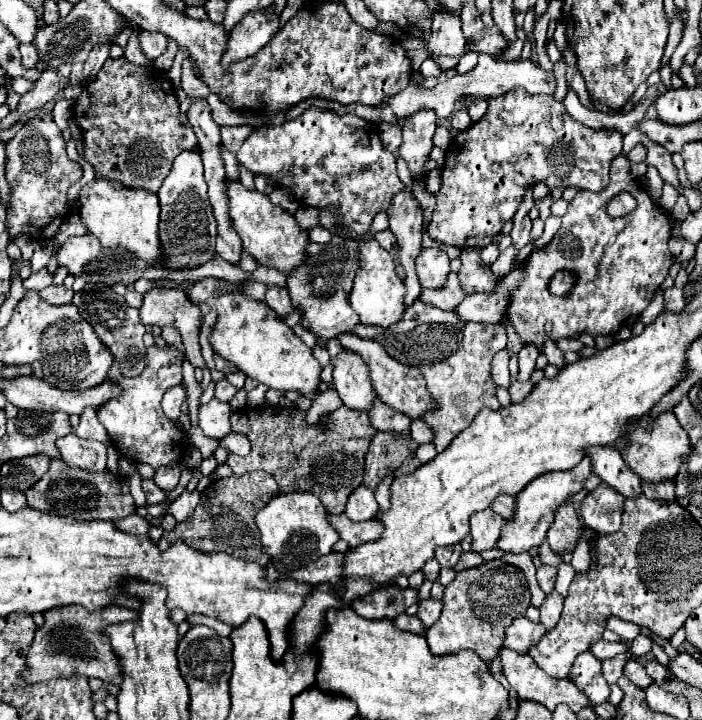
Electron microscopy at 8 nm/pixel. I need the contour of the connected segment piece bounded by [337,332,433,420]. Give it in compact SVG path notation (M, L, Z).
M343 332L337 336L337 340L341 342L341 346L349 352L355 352L359 354L365 364L369 366L369 376L371 376L371 384L373 384L373 390L377 392L377 396L389 404L391 408L399 410L399 412L405 412L411 420L417 420L421 418L421 414L429 408L433 408L433 400L431 396L427 396L427 390L425 390L425 380L421 378L421 372L415 368L415 366L405 366L405 364L399 364L397 360L393 360L379 342L375 340L363 340L351 332Z

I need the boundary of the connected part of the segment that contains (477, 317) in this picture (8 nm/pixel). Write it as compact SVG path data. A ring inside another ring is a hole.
M513 270L499 284L499 292L493 294L471 294L453 310L463 322L501 322L503 304L507 304L509 290L515 288L521 280L521 270Z

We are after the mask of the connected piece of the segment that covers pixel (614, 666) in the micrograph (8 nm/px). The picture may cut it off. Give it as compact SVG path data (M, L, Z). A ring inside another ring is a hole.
M619 654L615 658L609 658L609 660L603 660L601 662L603 664L601 672L603 672L607 684L615 684L623 676L623 664L625 662L627 662L627 656L625 654Z

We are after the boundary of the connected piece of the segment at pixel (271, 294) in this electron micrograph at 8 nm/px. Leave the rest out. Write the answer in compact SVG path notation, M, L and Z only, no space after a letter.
M269 286L269 288L267 288L265 302L267 302L279 316L289 316L291 312L295 312L289 294L287 294L285 290L277 288L277 286Z

